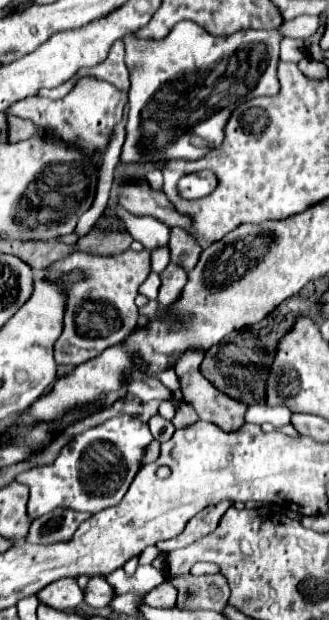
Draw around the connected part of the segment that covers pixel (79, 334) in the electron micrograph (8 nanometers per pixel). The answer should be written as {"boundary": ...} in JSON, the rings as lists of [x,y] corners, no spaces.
{"boundary":[[[77,251],[67,259],[53,263],[45,277],[57,279],[73,269],[81,269],[87,279],[71,285],[71,293],[67,293],[67,311],[65,311],[65,327],[63,335],[55,345],[55,357],[59,365],[79,365],[103,353],[103,349],[121,343],[135,327],[139,309],[135,305],[135,297],[139,295],[139,285],[151,273],[151,251],[125,251],[121,255],[91,255]]]}

